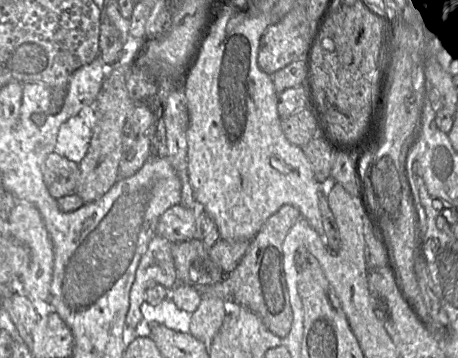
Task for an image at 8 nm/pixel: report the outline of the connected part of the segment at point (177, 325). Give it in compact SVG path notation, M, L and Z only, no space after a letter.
M171 298L165 299L157 306L144 302L140 309L145 324L161 324L185 334L190 331L191 314L178 309Z

